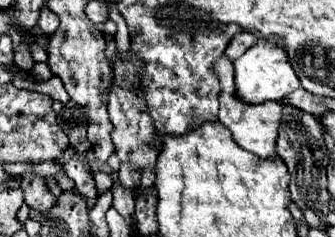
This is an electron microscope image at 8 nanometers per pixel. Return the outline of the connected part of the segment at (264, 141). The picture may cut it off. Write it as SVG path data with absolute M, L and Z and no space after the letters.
M221 55L213 63L213 73L217 75L221 83L219 93L219 121L233 133L233 139L239 147L259 155L259 157L271 157L275 153L275 141L277 141L277 129L281 121L281 105L275 101L265 101L259 105L245 103L235 93L235 79L233 79L233 61L227 55Z

